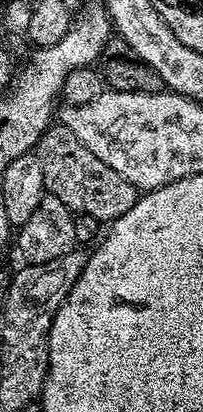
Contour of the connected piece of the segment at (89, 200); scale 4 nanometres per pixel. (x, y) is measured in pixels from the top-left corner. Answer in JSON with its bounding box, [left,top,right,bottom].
[36,125,139,221]

